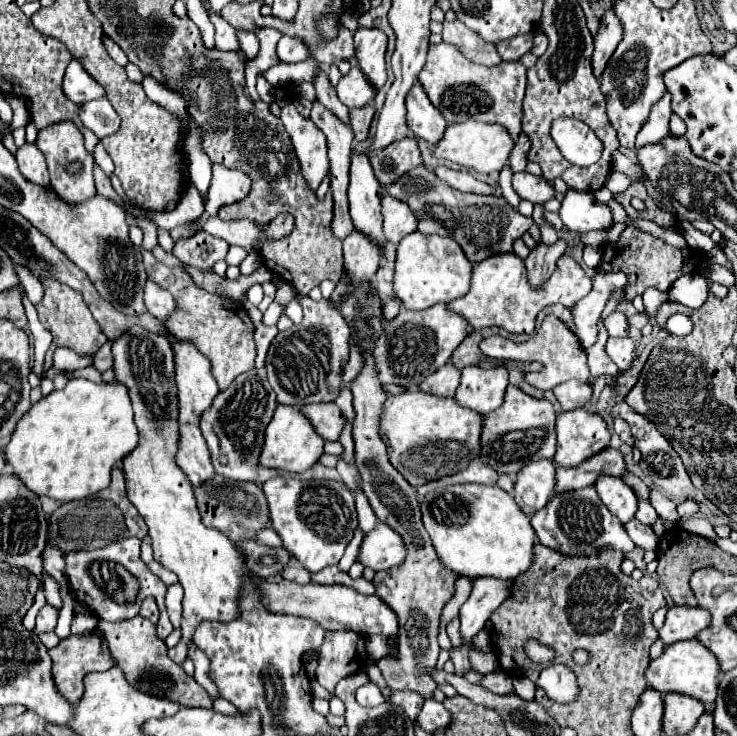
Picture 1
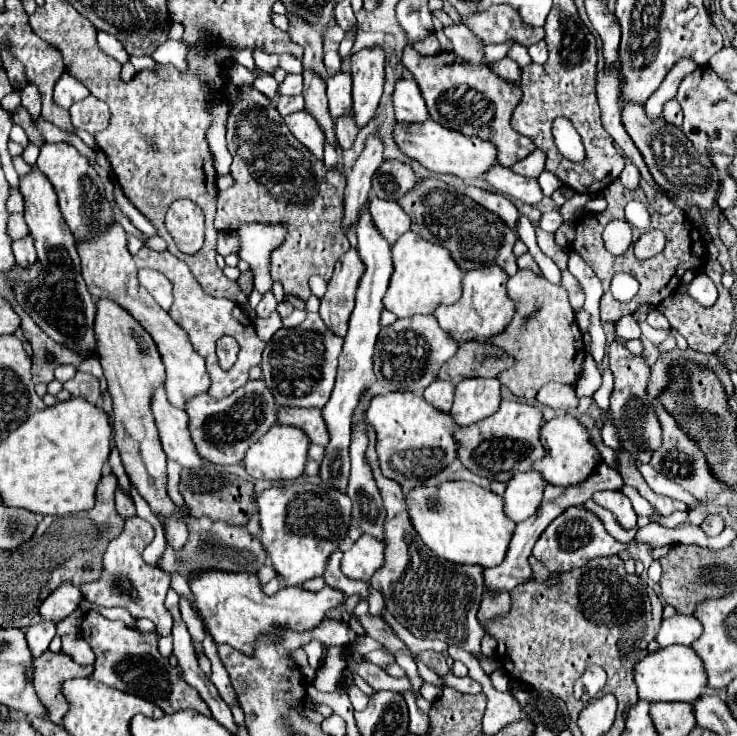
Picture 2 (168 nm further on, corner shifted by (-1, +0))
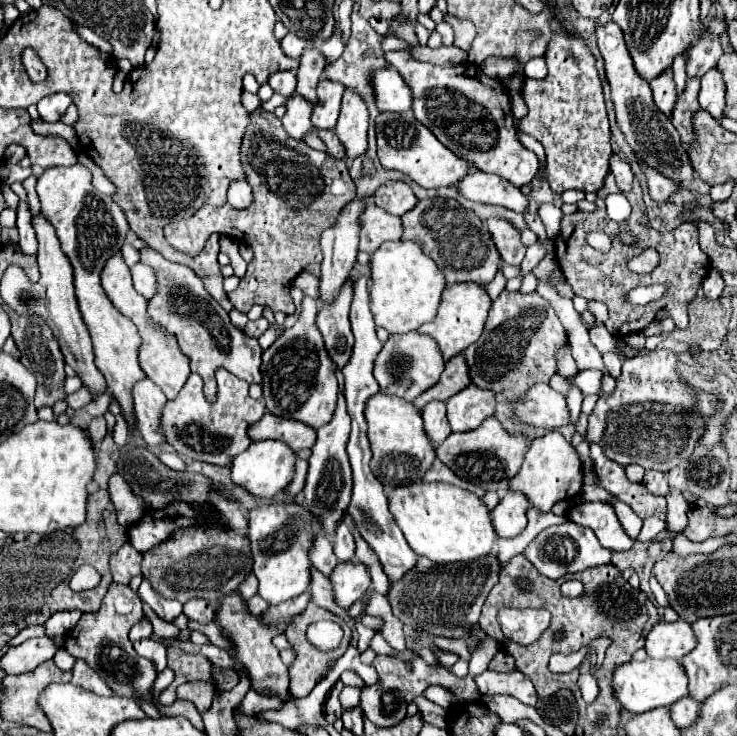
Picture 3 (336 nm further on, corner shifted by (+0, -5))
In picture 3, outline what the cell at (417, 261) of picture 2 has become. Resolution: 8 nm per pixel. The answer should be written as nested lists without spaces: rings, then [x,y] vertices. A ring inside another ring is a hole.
[[[385,242],[371,258],[371,312],[375,324],[389,334],[403,334],[417,330],[437,314],[441,292],[445,290],[445,276],[437,264],[427,258],[415,242]]]

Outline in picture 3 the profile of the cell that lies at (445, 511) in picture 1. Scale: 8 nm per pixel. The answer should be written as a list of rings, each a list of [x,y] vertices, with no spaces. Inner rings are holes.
[[[417,482],[413,486],[401,486],[387,494],[389,510],[405,540],[415,554],[425,556],[437,564],[475,560],[493,550],[495,532],[491,514],[483,500],[475,494],[441,482]]]

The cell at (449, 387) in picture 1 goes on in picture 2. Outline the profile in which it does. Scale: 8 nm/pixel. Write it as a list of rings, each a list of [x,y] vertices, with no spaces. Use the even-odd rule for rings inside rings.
[[[436,379],[424,389],[424,399],[440,411],[450,411],[454,399],[454,385],[450,385],[450,381]]]

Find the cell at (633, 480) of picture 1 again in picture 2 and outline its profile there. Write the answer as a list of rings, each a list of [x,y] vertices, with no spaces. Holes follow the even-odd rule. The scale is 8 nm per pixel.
[[[594,442],[594,444],[596,445],[596,448],[600,451],[604,462],[611,467],[615,467],[618,463],[617,452],[614,449],[604,445],[603,443]]]

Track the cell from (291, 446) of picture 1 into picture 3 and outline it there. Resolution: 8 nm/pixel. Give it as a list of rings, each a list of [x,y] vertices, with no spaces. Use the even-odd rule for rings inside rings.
[[[263,440],[253,442],[249,450],[241,452],[237,458],[233,458],[231,464],[231,480],[233,484],[241,486],[255,498],[273,498],[277,492],[285,490],[285,486],[293,478],[293,466],[295,466],[295,452],[277,440]]]

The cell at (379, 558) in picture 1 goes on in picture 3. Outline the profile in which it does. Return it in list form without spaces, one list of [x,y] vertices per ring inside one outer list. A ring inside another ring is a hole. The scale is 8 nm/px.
[[[337,564],[335,570],[329,574],[329,580],[333,584],[335,602],[337,606],[349,610],[349,606],[365,594],[365,590],[371,586],[371,576],[363,564]]]

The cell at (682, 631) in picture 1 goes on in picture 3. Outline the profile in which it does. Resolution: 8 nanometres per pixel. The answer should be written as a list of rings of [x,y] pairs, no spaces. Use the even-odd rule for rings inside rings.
[[[685,620],[673,624],[659,622],[645,638],[645,650],[649,658],[673,658],[681,660],[695,648],[697,640],[693,628]]]

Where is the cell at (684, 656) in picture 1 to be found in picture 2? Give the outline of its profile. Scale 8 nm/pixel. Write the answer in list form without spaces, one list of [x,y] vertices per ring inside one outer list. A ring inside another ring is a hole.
[[[670,645],[646,655],[634,665],[634,679],[638,685],[638,697],[648,701],[686,701],[694,703],[706,689],[706,671],[702,669],[702,659],[692,647]]]

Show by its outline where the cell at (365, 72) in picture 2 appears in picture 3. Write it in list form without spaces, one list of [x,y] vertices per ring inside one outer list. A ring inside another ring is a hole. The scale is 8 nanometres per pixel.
[[[345,90],[335,134],[345,146],[347,160],[355,160],[367,152],[367,120],[365,102],[353,90]]]

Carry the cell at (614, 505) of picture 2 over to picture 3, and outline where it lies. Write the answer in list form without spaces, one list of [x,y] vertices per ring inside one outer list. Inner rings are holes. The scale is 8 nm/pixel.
[[[579,502],[567,510],[567,518],[575,524],[591,528],[599,542],[611,552],[631,550],[635,540],[629,538],[607,502]]]

